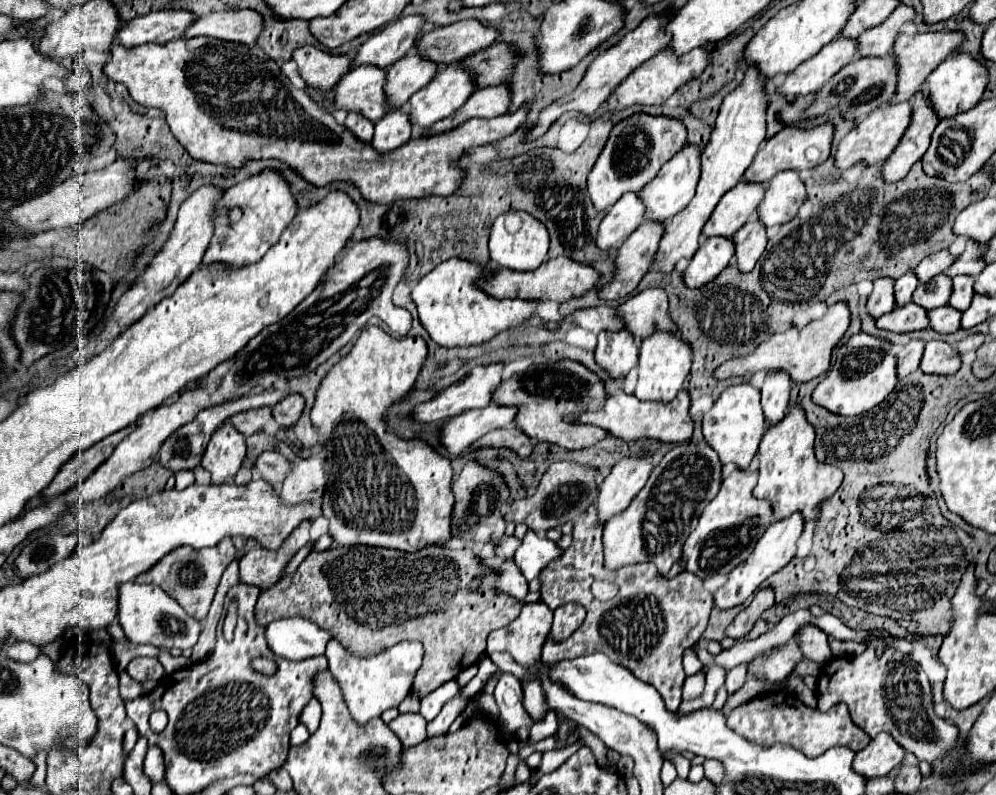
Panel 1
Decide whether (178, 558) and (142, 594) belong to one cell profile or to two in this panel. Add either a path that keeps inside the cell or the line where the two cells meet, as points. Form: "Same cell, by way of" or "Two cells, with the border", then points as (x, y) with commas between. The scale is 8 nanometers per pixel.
Two cells, with the border (135, 580), (137, 583), (158, 585), (169, 593), (173, 599), (177, 600), (177, 603), (183, 607), (187, 615), (193, 617), (194, 620), (203, 622)

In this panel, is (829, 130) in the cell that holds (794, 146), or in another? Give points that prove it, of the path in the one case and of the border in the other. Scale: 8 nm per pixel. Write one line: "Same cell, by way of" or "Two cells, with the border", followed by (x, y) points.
Same cell, by way of (811, 140)

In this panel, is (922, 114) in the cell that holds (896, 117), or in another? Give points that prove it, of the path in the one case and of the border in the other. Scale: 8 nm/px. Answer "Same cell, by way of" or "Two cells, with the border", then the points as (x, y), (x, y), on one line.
Two cells, with the border (881, 167), (897, 148), (898, 142), (905, 135), (906, 128), (909, 128), (912, 117), (911, 101)

